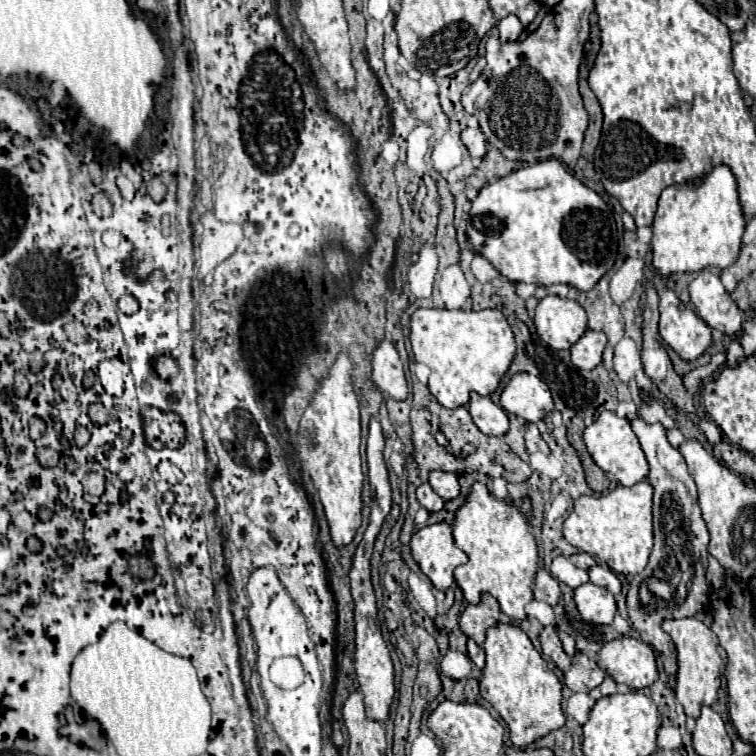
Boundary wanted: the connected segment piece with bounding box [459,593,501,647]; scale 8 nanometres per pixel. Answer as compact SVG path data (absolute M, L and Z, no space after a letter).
M485 593L479 605L467 605L467 609L459 619L459 625L461 625L461 631L467 637L475 639L475 643L481 647L485 641L485 631L497 625L499 617L501 617L501 609L497 605L497 599Z

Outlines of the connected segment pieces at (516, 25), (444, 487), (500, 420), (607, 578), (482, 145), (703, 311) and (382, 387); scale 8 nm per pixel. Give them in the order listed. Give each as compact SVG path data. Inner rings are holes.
M507 15L505 19L501 19L499 25L497 25L497 29L499 29L501 41L517 41L519 35L525 31L525 27L517 19L517 15Z
M433 471L429 475L429 485L437 495L441 495L445 501L451 501L459 497L459 479L453 473L443 473L443 471Z
M471 393L469 401L469 413L475 421L475 425L485 433L485 435L495 435L501 437L509 431L509 419L505 411L491 401L491 397L481 397L477 393Z
M595 565L589 569L589 581L599 585L599 587L605 587L607 591L611 591L613 595L619 595L621 593L621 581L617 579L617 575L605 567L605 565Z
M479 127L477 129L465 129L461 133L461 141L469 149L471 157L483 157L487 153L487 139Z
M709 269L701 271L689 283L689 295L697 315L715 331L737 333L741 329L743 321L737 313L737 305L725 291L719 275Z
M383 341L373 353L373 383L375 387L385 395L395 401L407 399L407 381L403 373L401 359L397 355L397 349L389 343Z

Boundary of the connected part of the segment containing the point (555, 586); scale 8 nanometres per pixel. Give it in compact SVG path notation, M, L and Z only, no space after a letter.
M539 569L535 575L535 585L533 585L533 595L537 601L545 601L551 607L557 605L559 597L561 597L561 589L559 589L559 581L547 573L545 569Z

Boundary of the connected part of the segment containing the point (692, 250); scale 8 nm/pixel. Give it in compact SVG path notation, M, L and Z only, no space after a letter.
M715 165L705 177L697 181L687 181L681 185L669 185L663 189L659 197L659 207L653 219L653 265L661 271L661 275L671 273L697 273L707 267L729 267L737 261L741 251L741 237L745 231L745 213L739 205L737 181L727 165Z

